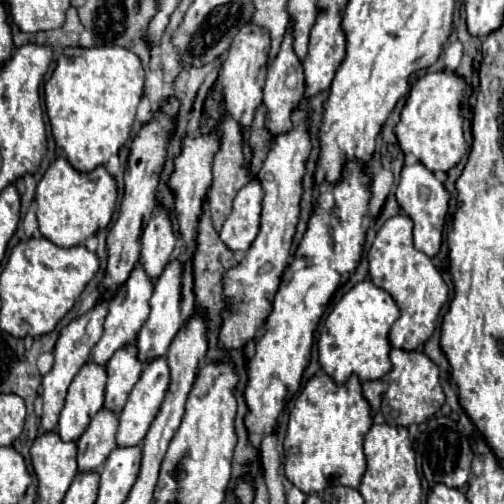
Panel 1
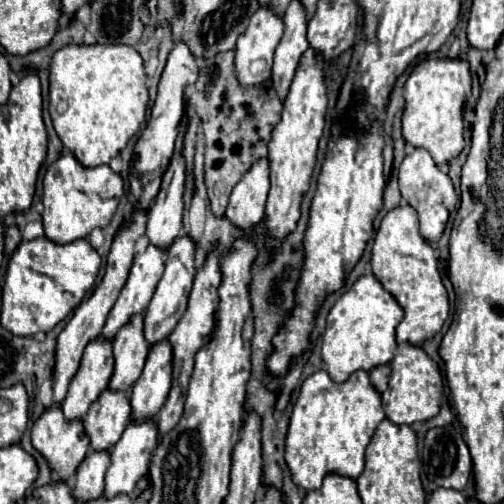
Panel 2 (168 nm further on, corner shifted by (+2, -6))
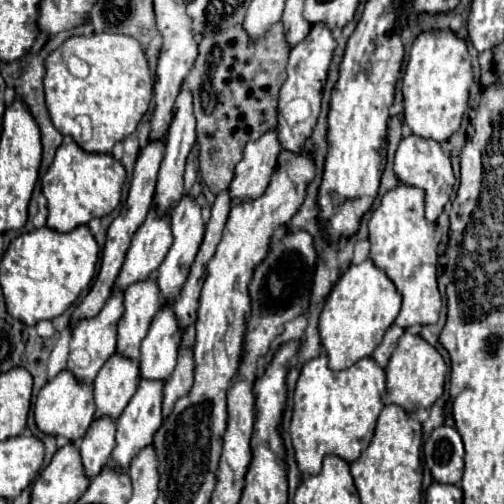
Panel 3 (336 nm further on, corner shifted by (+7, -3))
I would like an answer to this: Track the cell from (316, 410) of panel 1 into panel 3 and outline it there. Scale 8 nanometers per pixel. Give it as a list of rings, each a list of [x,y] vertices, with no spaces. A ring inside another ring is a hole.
[[[324,354],[304,364],[294,390],[294,412],[290,422],[294,458],[302,474],[318,474],[328,454],[350,464],[368,448],[374,436],[376,418],[384,408],[376,382],[384,382],[384,370],[378,368],[372,358],[362,358],[340,372],[328,368]]]

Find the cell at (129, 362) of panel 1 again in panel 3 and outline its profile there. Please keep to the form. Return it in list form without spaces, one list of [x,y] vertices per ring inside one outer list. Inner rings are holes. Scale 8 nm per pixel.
[[[152,278],[144,284],[132,284],[124,292],[124,316],[118,322],[118,348],[116,352],[124,358],[138,360],[140,342],[148,334],[154,316],[160,310],[160,290]]]

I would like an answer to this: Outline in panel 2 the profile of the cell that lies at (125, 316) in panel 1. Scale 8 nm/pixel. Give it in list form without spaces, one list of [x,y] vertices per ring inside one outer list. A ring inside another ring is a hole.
[[[149,245],[145,253],[137,253],[133,259],[133,267],[129,271],[129,279],[121,289],[107,321],[103,327],[103,335],[111,339],[121,325],[125,325],[135,313],[143,313],[149,305],[153,291],[165,269],[167,249]]]

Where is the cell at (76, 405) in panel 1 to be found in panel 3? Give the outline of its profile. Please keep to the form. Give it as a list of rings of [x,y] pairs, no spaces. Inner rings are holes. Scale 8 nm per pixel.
[[[112,294],[98,316],[94,316],[90,320],[76,322],[76,326],[72,330],[72,340],[70,340],[68,370],[76,376],[78,382],[92,384],[92,380],[98,374],[98,370],[116,352],[116,324],[122,318],[122,312],[124,312],[124,298],[122,298],[122,294]]]

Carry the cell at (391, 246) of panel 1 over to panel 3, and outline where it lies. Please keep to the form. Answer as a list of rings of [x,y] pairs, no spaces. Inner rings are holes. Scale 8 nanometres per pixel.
[[[398,184],[396,190],[384,194],[380,206],[370,216],[368,228],[372,244],[370,260],[386,272],[396,290],[402,294],[402,310],[394,324],[400,328],[436,324],[442,308],[437,286],[438,242],[434,224],[424,218],[424,192],[420,192],[420,188]]]

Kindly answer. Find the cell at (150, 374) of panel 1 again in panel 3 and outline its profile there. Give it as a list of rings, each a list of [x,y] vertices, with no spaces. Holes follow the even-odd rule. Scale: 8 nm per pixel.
[[[160,308],[140,348],[140,378],[166,382],[176,366],[180,346],[180,332],[174,310]]]

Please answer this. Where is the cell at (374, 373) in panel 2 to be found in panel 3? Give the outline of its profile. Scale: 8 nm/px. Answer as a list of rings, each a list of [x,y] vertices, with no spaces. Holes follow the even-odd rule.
[[[390,326],[388,332],[386,332],[386,336],[384,336],[384,340],[382,340],[382,344],[374,350],[372,358],[376,360],[376,364],[378,364],[380,368],[384,368],[384,366],[388,364],[388,358],[392,356],[392,352],[394,352],[394,348],[396,348],[396,342],[398,342],[398,338],[402,336],[402,332],[404,332],[402,328]]]

